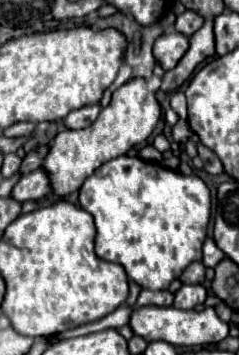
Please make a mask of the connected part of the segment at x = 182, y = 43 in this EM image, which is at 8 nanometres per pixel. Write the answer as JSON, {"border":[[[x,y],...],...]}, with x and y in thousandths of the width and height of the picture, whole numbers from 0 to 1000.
{"border":[[[770,93],[669,99],[661,115],[644,121],[644,161],[686,194],[720,194],[787,144],[787,132],[795,132],[795,104]]]}

